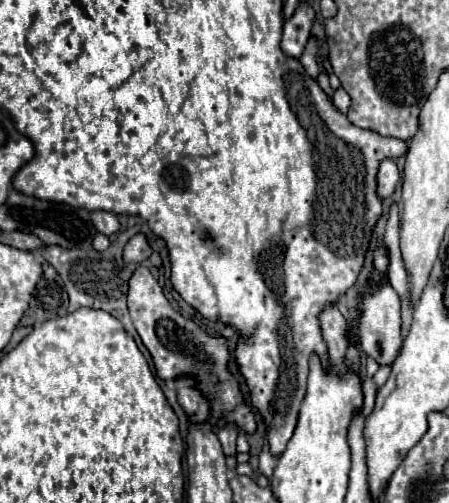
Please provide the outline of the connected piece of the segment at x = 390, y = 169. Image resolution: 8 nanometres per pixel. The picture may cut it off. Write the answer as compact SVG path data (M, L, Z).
M385 159L381 165L379 165L379 173L377 173L377 195L381 199L387 199L395 193L397 185L399 185L399 167L395 165L393 159Z

